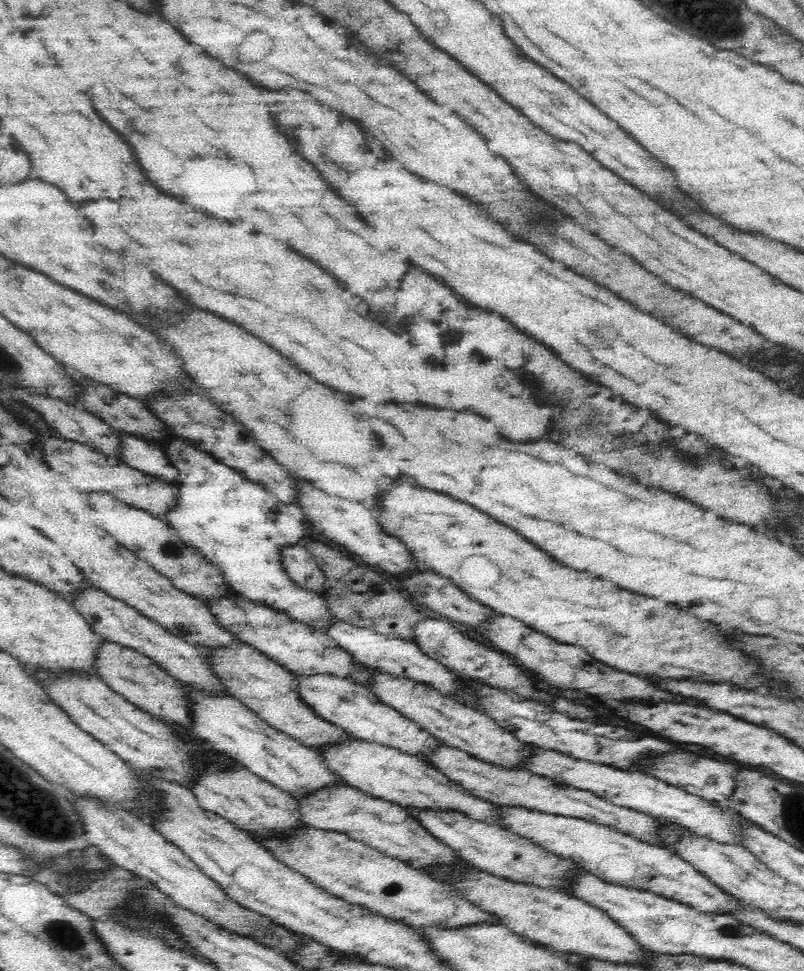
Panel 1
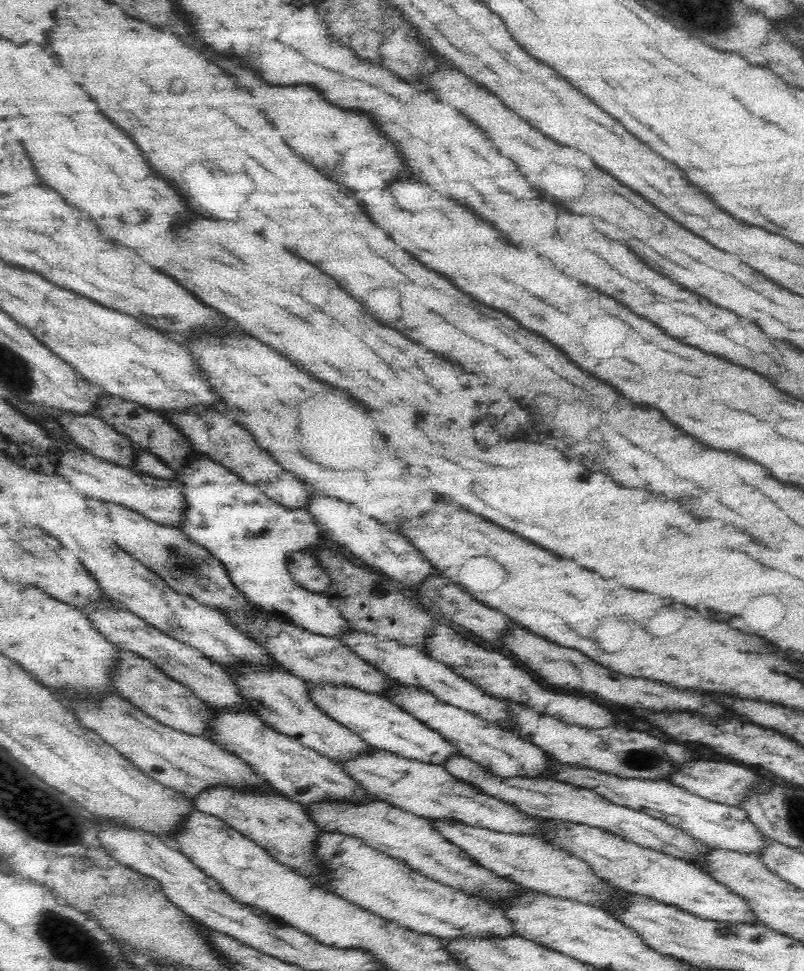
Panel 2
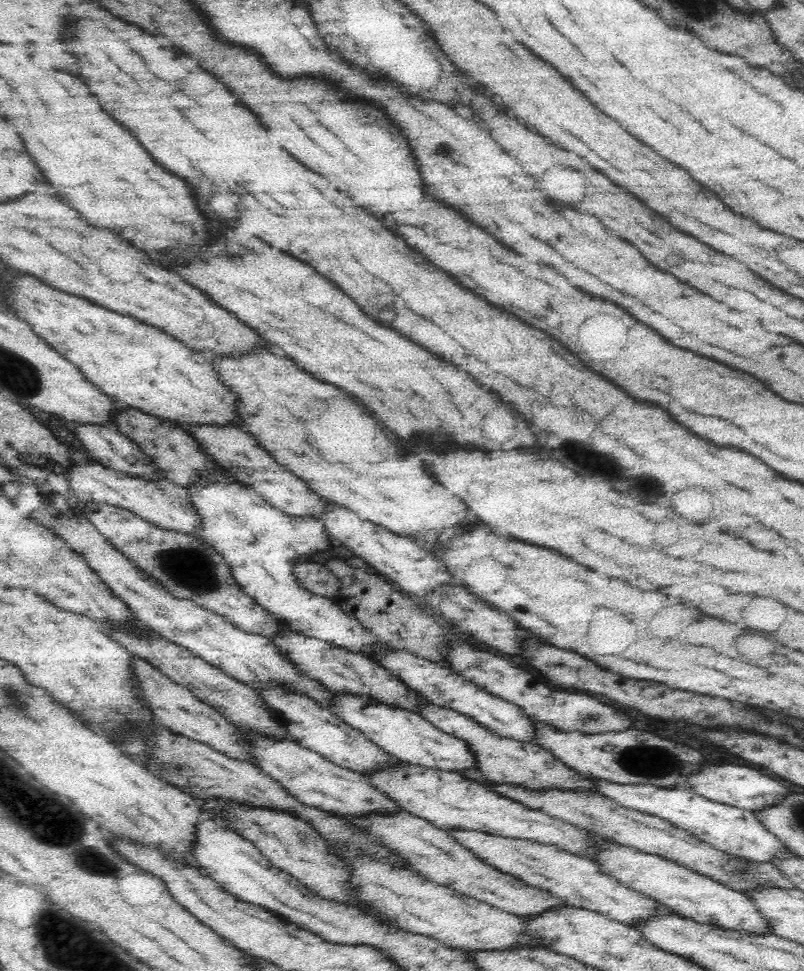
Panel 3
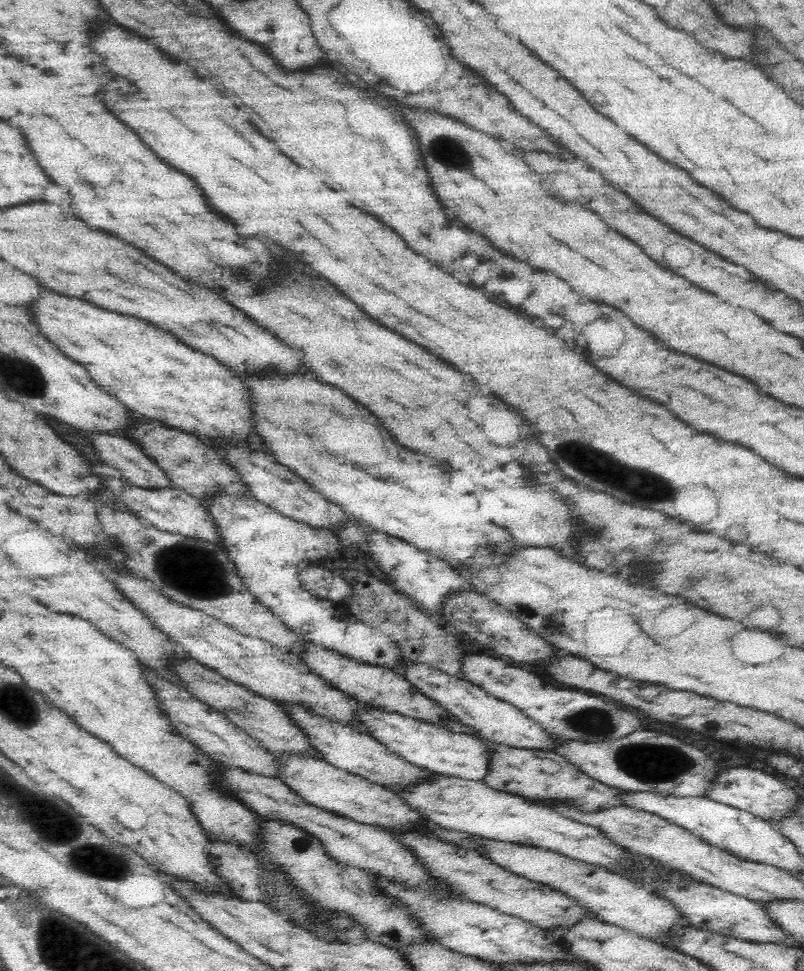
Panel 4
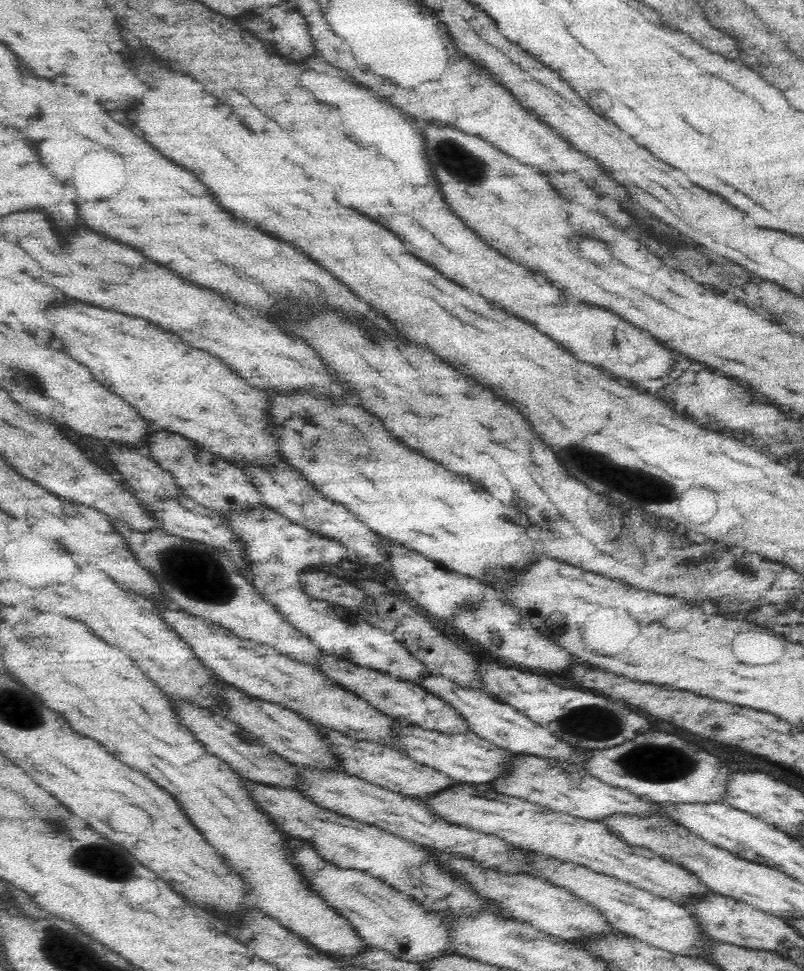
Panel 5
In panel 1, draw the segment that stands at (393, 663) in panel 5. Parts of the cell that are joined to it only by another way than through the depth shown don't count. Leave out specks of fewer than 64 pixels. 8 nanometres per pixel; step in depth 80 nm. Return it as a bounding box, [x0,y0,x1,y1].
[164,436,334,632]

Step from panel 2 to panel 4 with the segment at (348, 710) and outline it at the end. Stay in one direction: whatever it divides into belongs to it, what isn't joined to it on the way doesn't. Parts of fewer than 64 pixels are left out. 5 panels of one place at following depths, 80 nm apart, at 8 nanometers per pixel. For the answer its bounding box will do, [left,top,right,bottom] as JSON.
[357,705,493,782]

